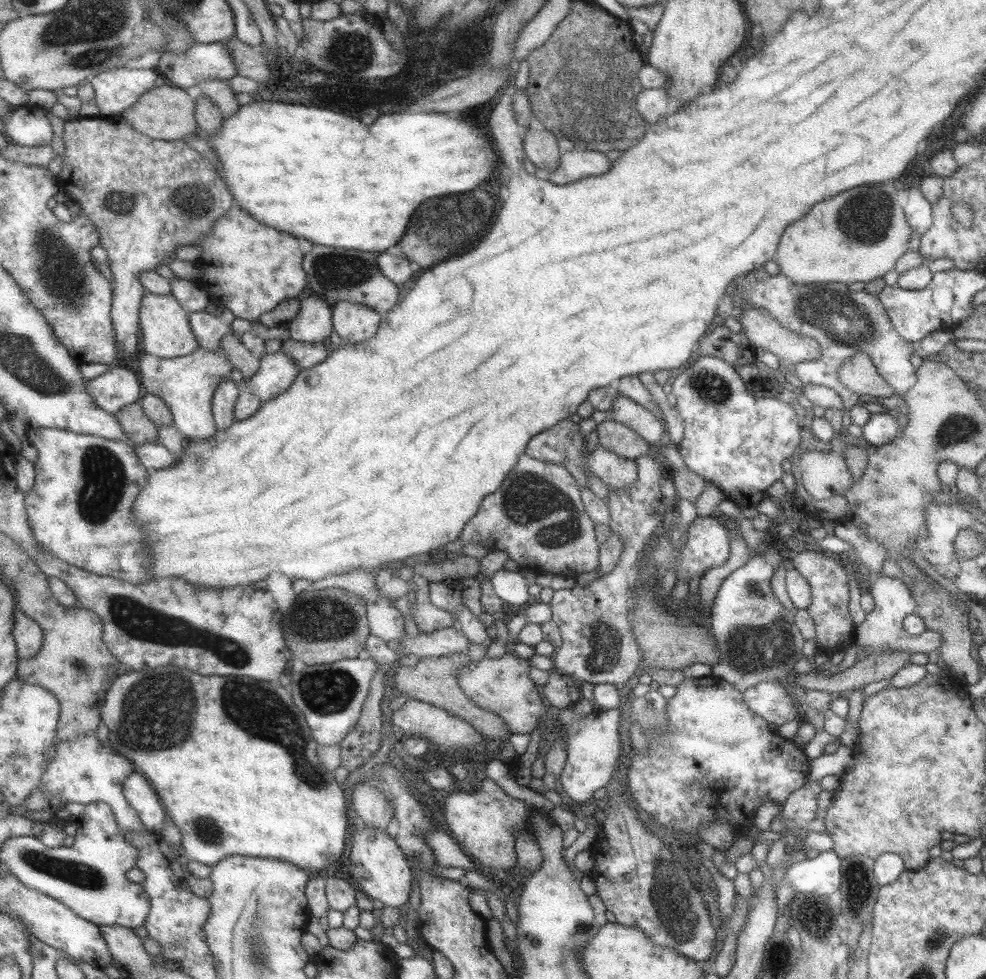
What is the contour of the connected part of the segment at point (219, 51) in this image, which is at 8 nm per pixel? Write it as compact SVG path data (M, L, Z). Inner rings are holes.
M222 42L195 43L187 52L162 52L156 67L168 82L177 87L200 86L204 80L224 80L236 74L228 50Z

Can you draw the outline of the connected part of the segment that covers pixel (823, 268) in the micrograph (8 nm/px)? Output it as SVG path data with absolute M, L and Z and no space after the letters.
M863 184L831 196L816 203L807 215L785 228L785 232L775 252L774 262L779 273L787 277L793 284L813 283L866 283L874 278L882 278L895 266L897 259L908 252L911 229L905 223L905 215L897 202L897 190L891 184Z

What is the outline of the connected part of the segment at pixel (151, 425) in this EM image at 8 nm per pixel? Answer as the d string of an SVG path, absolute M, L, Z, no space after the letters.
M140 401L121 408L115 415L132 442L137 445L158 442L159 426L147 416Z

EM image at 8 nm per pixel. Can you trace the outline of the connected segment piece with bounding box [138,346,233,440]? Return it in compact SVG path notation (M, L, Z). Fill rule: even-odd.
M197 349L195 352L175 358L163 358L143 352L139 355L139 376L145 393L160 396L174 414L174 425L190 439L211 439L217 432L213 403L215 387L219 382L229 379L233 369L220 350Z

